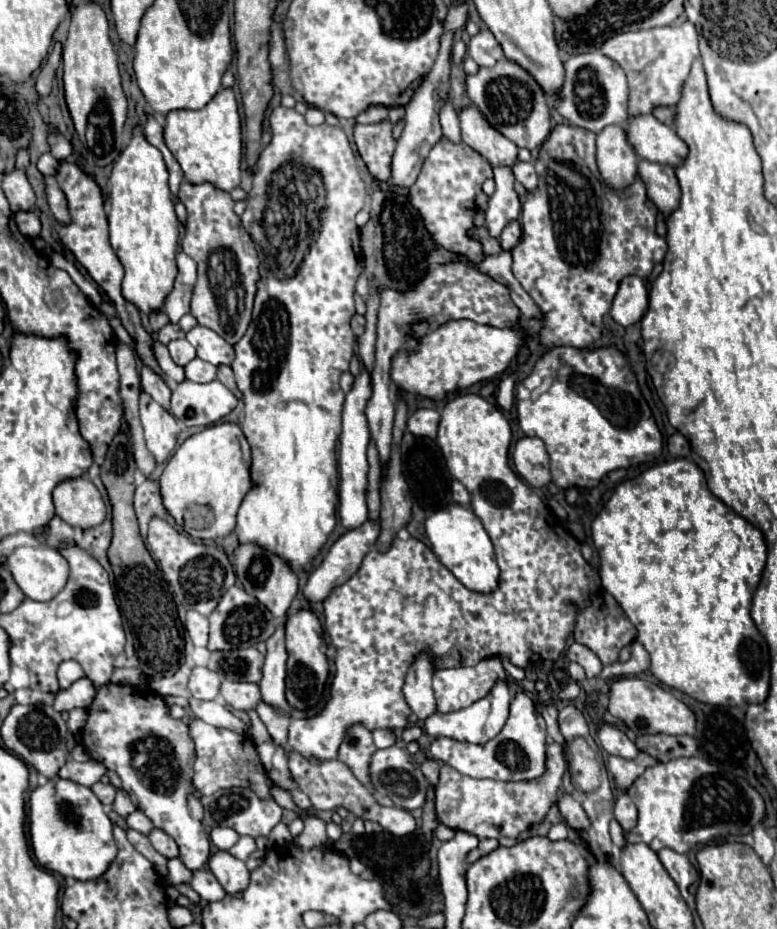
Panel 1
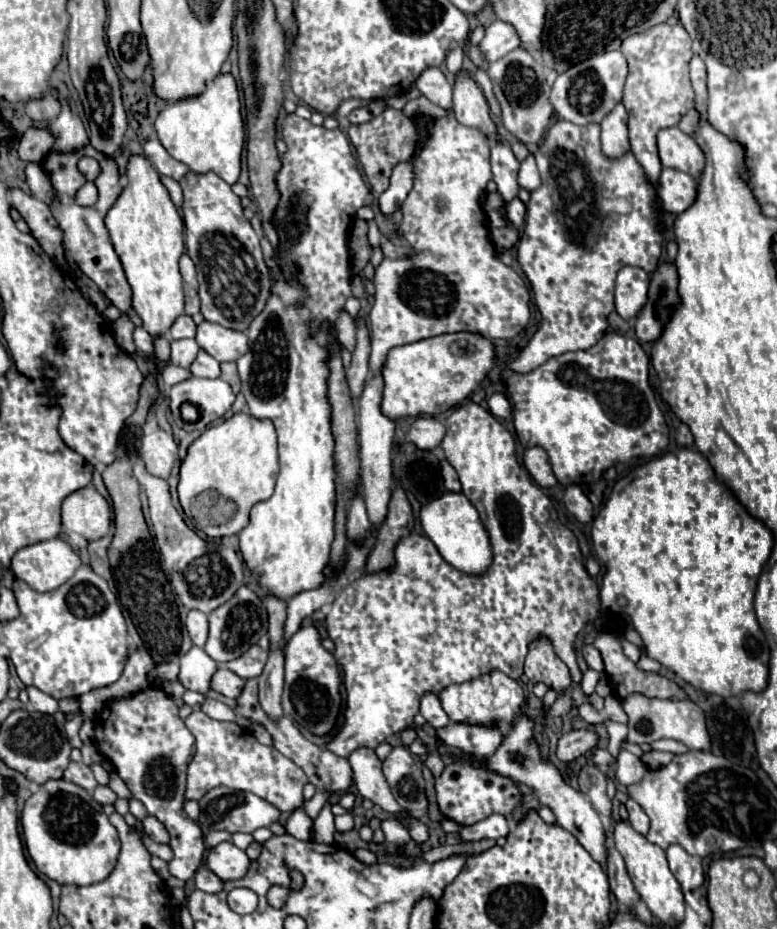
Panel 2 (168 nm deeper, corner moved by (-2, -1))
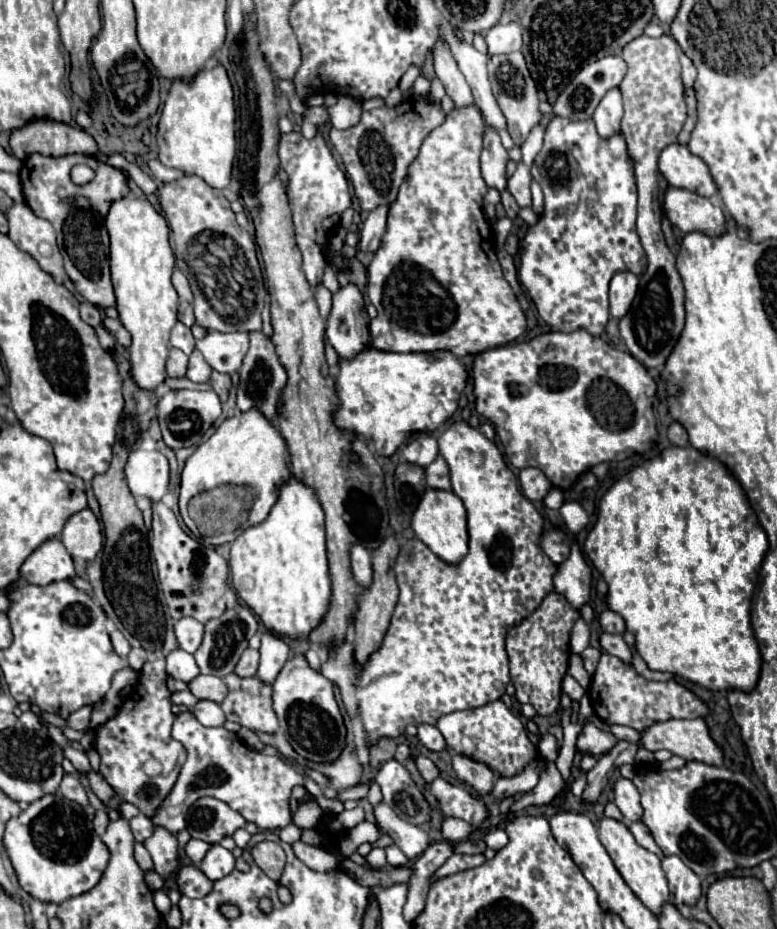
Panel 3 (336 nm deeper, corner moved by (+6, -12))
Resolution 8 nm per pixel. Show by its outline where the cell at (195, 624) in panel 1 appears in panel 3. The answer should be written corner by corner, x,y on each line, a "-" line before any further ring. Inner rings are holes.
181,618
175,624
175,636
177,636
179,648
193,654
203,640
203,624
197,622
195,618

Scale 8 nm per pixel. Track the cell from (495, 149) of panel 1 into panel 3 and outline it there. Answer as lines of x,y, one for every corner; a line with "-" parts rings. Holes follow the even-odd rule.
437,42
437,44
435,44
433,58
435,58
437,78
439,78
441,84
445,86
447,96
453,100
453,108
455,108
455,110
461,110
461,108
473,106
471,88
467,86
465,76
459,72
457,62
451,58
451,52
447,50
447,46
445,46
443,42

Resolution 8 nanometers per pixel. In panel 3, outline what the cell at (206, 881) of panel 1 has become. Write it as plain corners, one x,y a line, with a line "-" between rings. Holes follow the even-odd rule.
183,866
177,872
179,892
189,898
203,898
211,892
213,882
195,866

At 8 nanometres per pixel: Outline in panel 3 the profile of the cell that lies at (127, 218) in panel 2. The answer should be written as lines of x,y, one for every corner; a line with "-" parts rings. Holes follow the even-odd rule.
125,196
111,204
109,214
105,218
105,228
109,232
111,240
111,278
113,288
117,296
117,312
123,326
129,330
133,342
129,348
129,360
131,360
131,374
133,380
147,390
155,390
165,380
165,360
169,354
169,332
177,322
177,292
171,284
171,272
175,268
175,254
169,244
169,226
165,218
151,206
147,198
133,198

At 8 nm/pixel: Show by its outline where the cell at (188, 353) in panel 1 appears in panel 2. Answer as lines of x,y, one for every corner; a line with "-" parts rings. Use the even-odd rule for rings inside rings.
179,339
171,341
171,363
179,367
189,367
197,357
199,345
195,339

